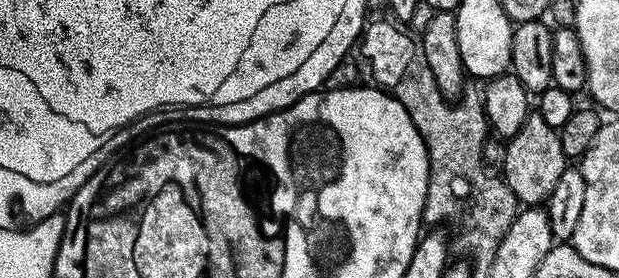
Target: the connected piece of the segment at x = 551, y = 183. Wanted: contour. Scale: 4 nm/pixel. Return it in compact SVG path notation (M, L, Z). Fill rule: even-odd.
M538 111L531 112L513 137L506 143L505 157L500 171L519 204L536 207L547 202L549 195L557 186L562 171L568 168L568 158L562 149L559 130L552 128Z

